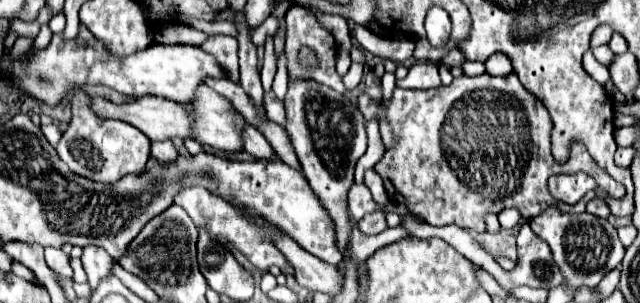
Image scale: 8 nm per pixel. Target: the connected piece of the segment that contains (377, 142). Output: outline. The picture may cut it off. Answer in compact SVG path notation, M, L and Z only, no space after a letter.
M372 118L366 124L366 132L368 132L368 150L356 164L356 182L364 182L364 172L368 168L374 168L374 164L384 154L384 144L382 144L382 138L380 138L380 132L378 132L378 120L376 118Z

